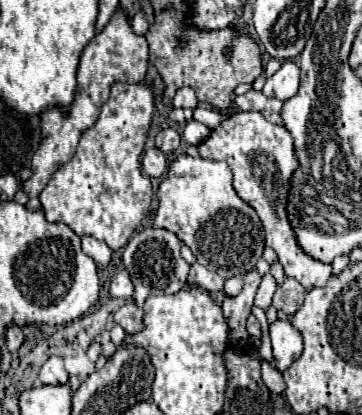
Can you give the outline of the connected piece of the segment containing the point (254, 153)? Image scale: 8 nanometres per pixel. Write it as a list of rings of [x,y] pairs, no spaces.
[[[238,113],[214,127],[210,137],[200,141],[196,147],[202,159],[220,159],[230,165],[236,193],[258,211],[266,231],[266,245],[278,253],[278,261],[282,263],[286,275],[296,279],[306,291],[326,287],[332,267],[316,263],[316,259],[308,259],[308,255],[296,247],[296,237],[292,235],[292,227],[288,227],[288,215],[284,211],[284,203],[288,199],[288,179],[296,169],[296,155],[292,151],[292,137],[288,131],[282,125],[266,121],[260,113]]]

